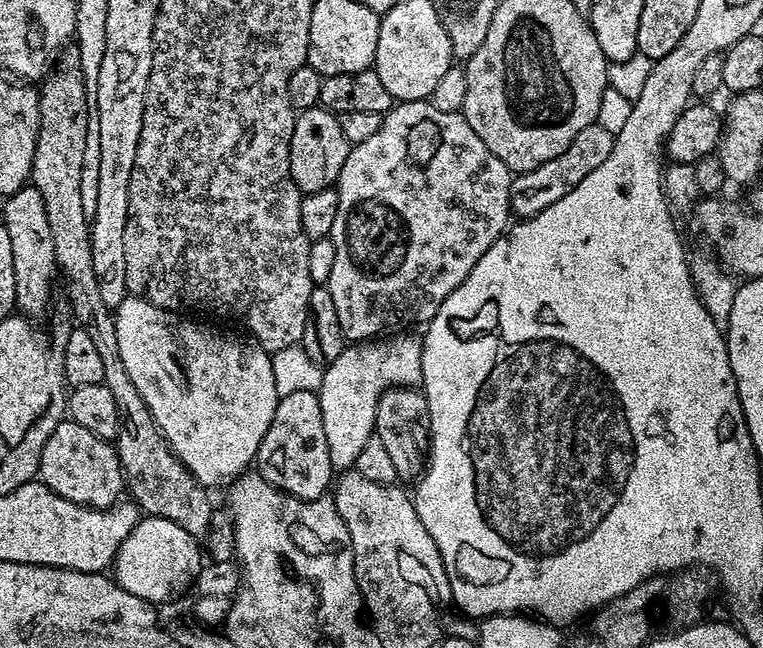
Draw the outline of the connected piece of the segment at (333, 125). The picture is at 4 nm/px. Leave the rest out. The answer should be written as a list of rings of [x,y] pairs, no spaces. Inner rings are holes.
[[[323,106],[303,109],[294,122],[294,134],[290,138],[290,172],[292,181],[307,194],[333,187],[340,179],[340,171],[348,157],[349,142],[342,134],[340,117]]]

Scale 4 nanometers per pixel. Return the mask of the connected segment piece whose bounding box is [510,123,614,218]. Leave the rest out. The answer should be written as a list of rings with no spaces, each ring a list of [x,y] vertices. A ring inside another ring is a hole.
[[[598,123],[586,126],[586,130],[578,133],[578,138],[558,154],[558,158],[550,158],[550,162],[542,162],[534,170],[526,170],[513,175],[512,185],[510,186],[510,206],[512,207],[512,216],[516,218],[527,218],[537,216],[546,206],[554,206],[558,198],[566,198],[586,174],[590,174],[599,164],[610,154],[614,146],[614,133],[610,130],[602,130]]]

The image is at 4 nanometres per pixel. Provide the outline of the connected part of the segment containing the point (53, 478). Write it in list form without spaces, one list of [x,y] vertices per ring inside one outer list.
[[[70,418],[61,420],[54,430],[54,434],[50,434],[50,438],[46,438],[46,446],[42,446],[38,476],[46,487],[54,490],[54,494],[72,500],[75,504],[87,504],[89,508],[112,507],[121,499],[120,491],[123,493],[126,488],[124,471],[120,469],[120,459],[115,447],[109,441],[90,434],[90,430],[78,426]]]

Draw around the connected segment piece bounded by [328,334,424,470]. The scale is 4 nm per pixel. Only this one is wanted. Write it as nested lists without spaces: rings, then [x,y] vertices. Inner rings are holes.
[[[388,334],[383,338],[369,338],[363,342],[349,343],[342,350],[342,354],[338,354],[338,358],[334,358],[331,367],[336,370],[340,368],[340,384],[342,387],[348,388],[348,412],[341,414],[340,429],[338,429],[337,432],[335,429],[334,435],[328,441],[333,469],[348,470],[355,465],[358,454],[362,454],[362,446],[366,446],[368,439],[370,439],[375,433],[378,402],[382,398],[382,394],[386,389],[410,388],[421,383],[422,350],[424,349],[421,337],[419,335],[392,335],[396,334]]]

